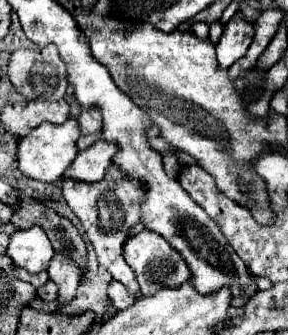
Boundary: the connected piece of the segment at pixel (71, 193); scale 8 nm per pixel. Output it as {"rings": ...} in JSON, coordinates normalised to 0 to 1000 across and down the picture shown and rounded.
{"rings":[[[385,490],[372,501],[365,531],[344,543],[323,543],[323,549],[219,531],[219,585],[240,609],[240,621],[288,663],[295,699],[302,699],[309,722],[323,728],[344,788],[365,794],[399,836],[434,848],[462,884],[483,884],[483,854],[476,854],[469,818],[427,770],[427,722],[441,716],[448,687],[469,669],[483,669],[483,657],[490,657],[483,633],[490,633],[490,603],[503,597],[497,549],[483,537],[448,537],[448,525],[434,525],[413,496]]]}

